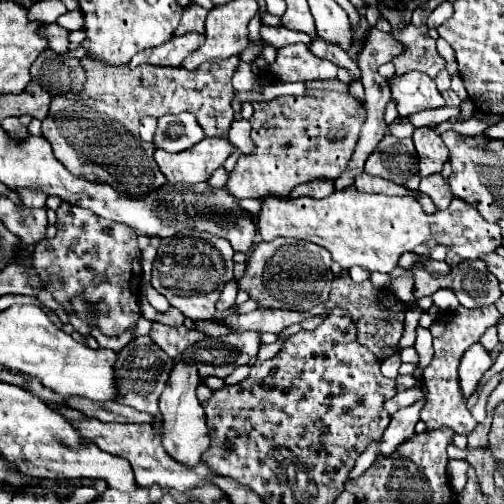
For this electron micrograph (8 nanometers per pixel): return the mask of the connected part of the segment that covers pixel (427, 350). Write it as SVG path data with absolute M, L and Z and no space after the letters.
M417 327L415 349L419 353L419 365L425 369L431 363L431 353L433 353L433 347L431 347L431 331L429 329Z

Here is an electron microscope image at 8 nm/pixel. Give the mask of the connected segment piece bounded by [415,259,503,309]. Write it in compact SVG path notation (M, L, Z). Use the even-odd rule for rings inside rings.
M463 259L459 267L453 267L447 275L429 275L419 265L415 267L415 297L425 297L435 293L437 289L451 289L463 307L489 307L503 293L499 289L499 281L493 273L489 273L485 261L467 261Z

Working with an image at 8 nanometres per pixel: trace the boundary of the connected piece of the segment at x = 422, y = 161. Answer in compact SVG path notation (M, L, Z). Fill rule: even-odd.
M417 127L413 131L413 143L419 157L419 175L427 177L431 173L439 173L449 157L449 149L441 135L433 127Z

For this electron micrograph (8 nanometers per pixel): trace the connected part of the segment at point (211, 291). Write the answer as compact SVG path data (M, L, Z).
M187 231L179 237L161 239L157 259L153 263L151 285L185 317L193 321L211 319L217 311L215 305L227 283L227 277L233 277L233 265L233 249L227 239L201 231Z

